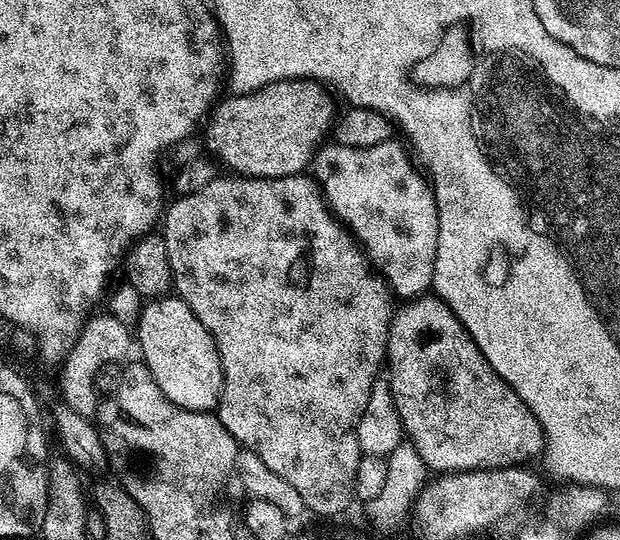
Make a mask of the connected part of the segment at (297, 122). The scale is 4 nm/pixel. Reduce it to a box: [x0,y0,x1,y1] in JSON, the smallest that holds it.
[203,81,333,177]

